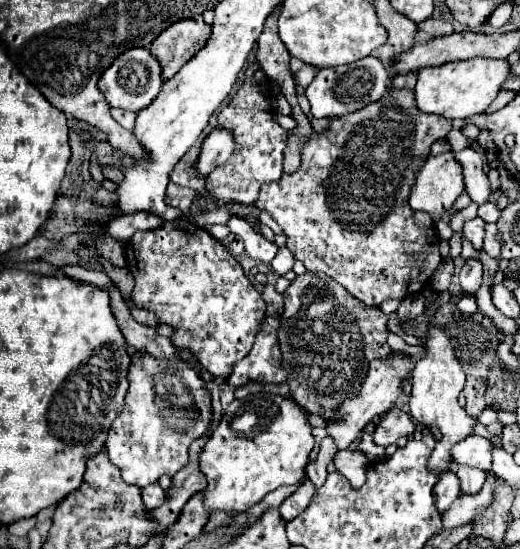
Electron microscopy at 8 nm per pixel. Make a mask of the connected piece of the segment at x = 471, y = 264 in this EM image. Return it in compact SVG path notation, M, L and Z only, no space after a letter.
M469 259L465 261L461 273L459 273L459 283L461 283L461 289L467 291L467 293L477 293L477 289L481 287L481 275L483 275L483 267L477 259Z

